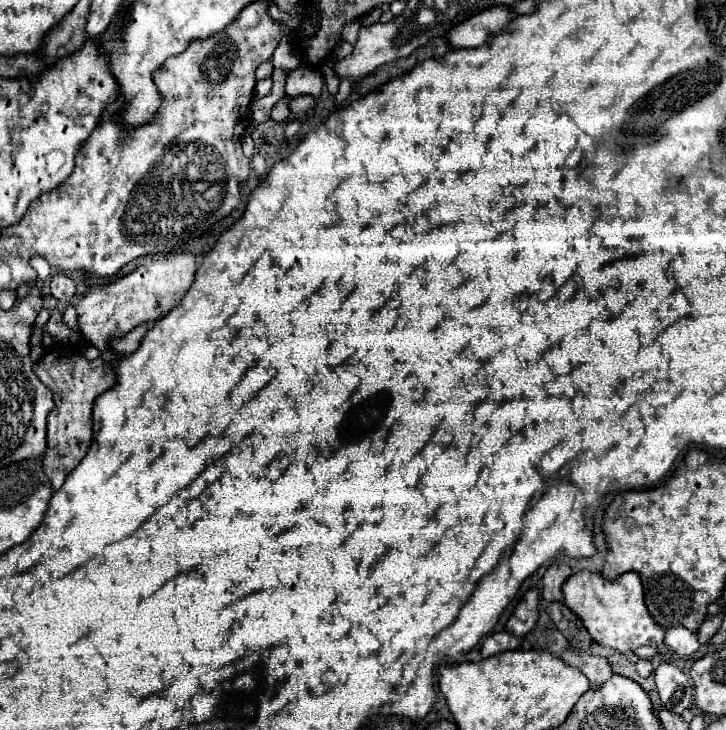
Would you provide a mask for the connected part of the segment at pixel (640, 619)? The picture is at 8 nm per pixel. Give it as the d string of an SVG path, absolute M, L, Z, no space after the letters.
M576 572L566 580L562 586L564 590L564 604L574 610L584 626L588 628L590 636L608 648L616 648L620 652L634 652L640 646L662 646L664 632L654 624L646 604L644 604L644 590L640 576L636 572L624 572L616 580L606 580L602 574L596 572Z

